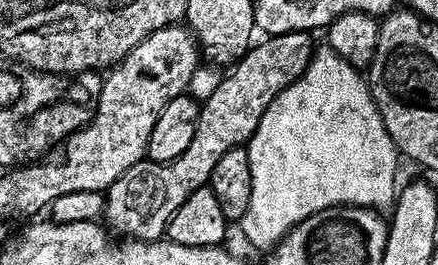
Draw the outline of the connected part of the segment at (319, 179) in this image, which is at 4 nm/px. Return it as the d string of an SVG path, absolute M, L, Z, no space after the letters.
M328 47L315 48L304 75L274 96L248 142L248 152L252 203L248 203L240 228L258 249L277 246L293 225L313 213L339 205L361 205L383 211L389 210L396 200L394 176L398 173L400 154L380 119L367 78Z

